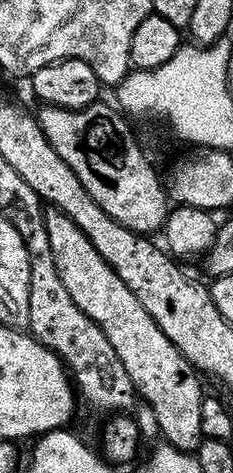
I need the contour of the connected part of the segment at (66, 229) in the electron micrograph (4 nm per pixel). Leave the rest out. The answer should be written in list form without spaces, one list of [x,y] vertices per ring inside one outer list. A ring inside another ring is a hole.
[[[49,206],[44,209],[44,214],[47,243],[51,246],[51,258],[55,262],[59,282],[63,282],[67,294],[71,294],[75,301],[75,306],[79,306],[79,310],[83,310],[83,314],[87,314],[87,318],[91,318],[91,322],[95,322],[95,326],[99,326],[99,330],[107,334],[107,342],[111,342],[115,354],[119,354],[119,362],[123,362],[123,370],[127,370],[131,378],[134,393],[155,410],[164,443],[175,446],[181,452],[192,453],[203,439],[199,430],[199,406],[203,395],[202,377],[193,364],[187,362],[187,358],[183,358],[175,342],[171,342],[171,338],[167,338],[167,334],[159,330],[155,318],[151,318],[151,314],[143,310],[143,302],[139,302],[139,298],[135,298],[135,294],[127,290],[123,278],[119,278],[119,274],[115,274],[115,270],[111,270],[107,262],[103,262],[103,254],[99,254],[99,250],[91,246],[91,238],[87,238],[87,234],[83,234],[83,230],[79,230],[79,226],[75,226],[75,222],[71,222],[71,218],[63,214],[63,210]]]

